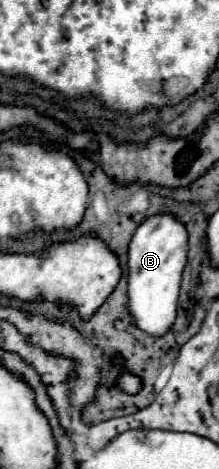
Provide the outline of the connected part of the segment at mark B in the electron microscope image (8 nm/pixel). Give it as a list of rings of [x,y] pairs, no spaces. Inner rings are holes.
[[[155,215],[145,219],[131,243],[129,243],[129,275],[127,275],[127,297],[129,313],[137,329],[147,335],[165,335],[177,317],[177,299],[181,287],[181,273],[187,263],[187,231],[171,215]]]

